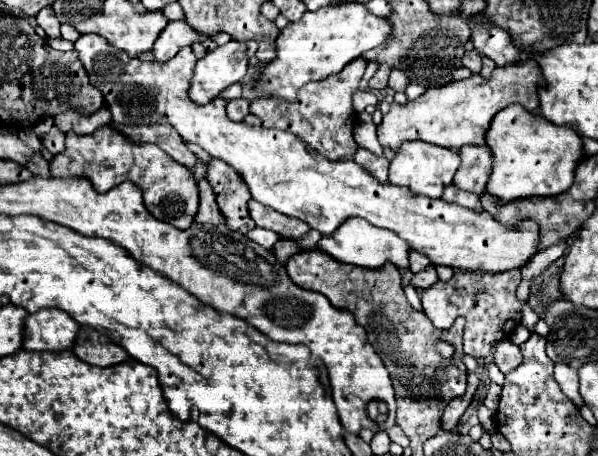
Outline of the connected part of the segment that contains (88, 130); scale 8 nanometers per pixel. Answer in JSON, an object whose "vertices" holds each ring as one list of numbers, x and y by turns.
{"vertices":[[100,108,90,116,82,116,80,112,62,112,62,116,54,118,54,124,62,132,76,132,76,134,92,134,96,128,106,126,110,122,112,122,112,116,108,108]]}

